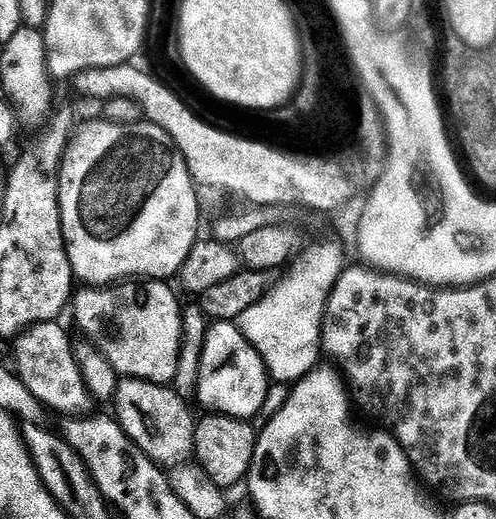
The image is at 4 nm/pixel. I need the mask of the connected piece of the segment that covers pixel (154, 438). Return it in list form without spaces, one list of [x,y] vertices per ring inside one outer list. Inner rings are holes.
[[[120,378],[111,407],[114,407],[114,418],[123,427],[124,433],[155,463],[167,463],[173,467],[192,456],[195,417],[186,408],[186,402],[170,386],[152,384],[137,378]]]

